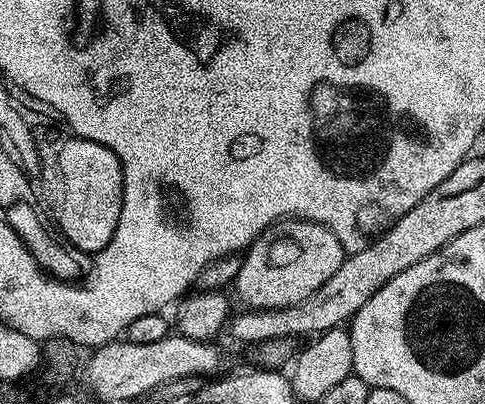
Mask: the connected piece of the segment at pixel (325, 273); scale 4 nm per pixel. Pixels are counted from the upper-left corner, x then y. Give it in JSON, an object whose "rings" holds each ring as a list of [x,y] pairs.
{"rings":[[[277,220],[256,237],[243,253],[242,270],[234,291],[249,309],[282,308],[310,298],[334,270],[342,266],[346,253],[331,228],[314,220]]]}

